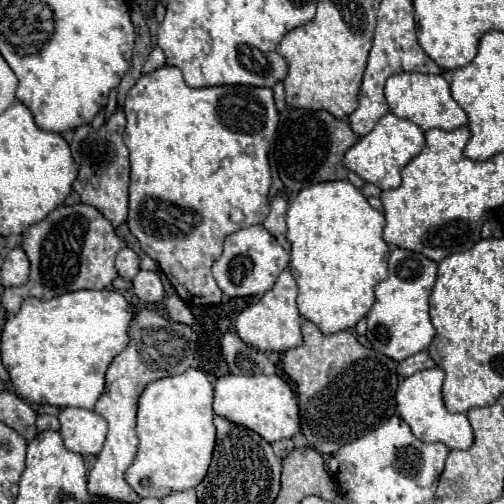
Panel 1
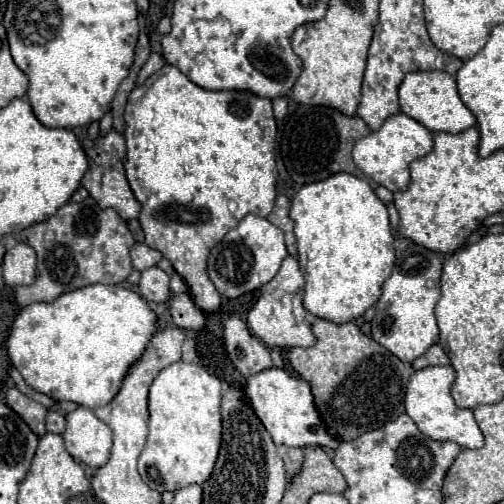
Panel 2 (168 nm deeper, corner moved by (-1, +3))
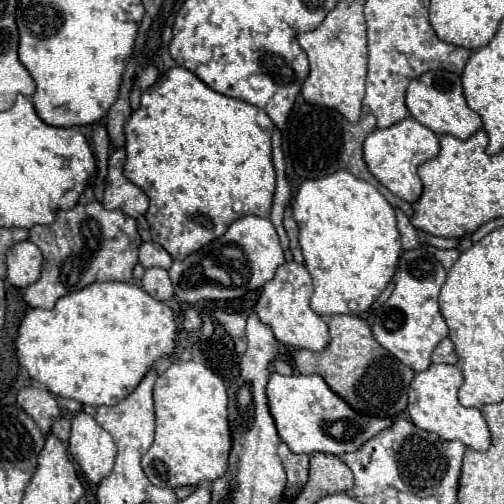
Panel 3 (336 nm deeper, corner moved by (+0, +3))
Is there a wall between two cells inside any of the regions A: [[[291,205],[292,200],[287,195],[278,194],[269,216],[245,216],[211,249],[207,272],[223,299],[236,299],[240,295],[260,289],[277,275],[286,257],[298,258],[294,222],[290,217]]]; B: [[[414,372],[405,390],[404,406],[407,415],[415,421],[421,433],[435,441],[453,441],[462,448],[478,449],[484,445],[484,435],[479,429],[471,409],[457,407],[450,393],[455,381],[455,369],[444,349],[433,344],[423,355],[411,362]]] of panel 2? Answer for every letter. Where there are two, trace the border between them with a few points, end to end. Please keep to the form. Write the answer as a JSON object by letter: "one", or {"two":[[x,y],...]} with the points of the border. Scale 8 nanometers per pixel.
{"A":{"two":[[266,217],[283,233],[285,247],[289,255]]},"B":{"two":[[449,364],[429,365],[414,371]]}}

